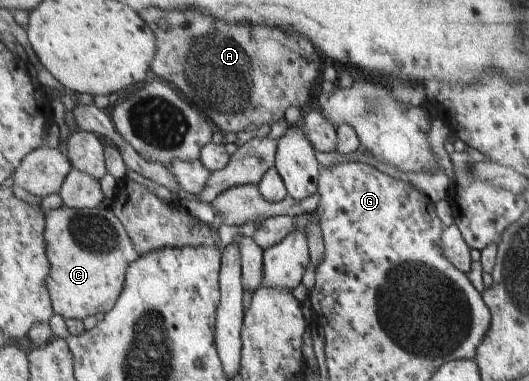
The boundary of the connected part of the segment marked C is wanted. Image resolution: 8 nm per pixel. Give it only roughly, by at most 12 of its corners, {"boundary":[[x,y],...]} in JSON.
{"boundary":[[111,207],[46,211],[54,313],[111,311],[141,255]]}

